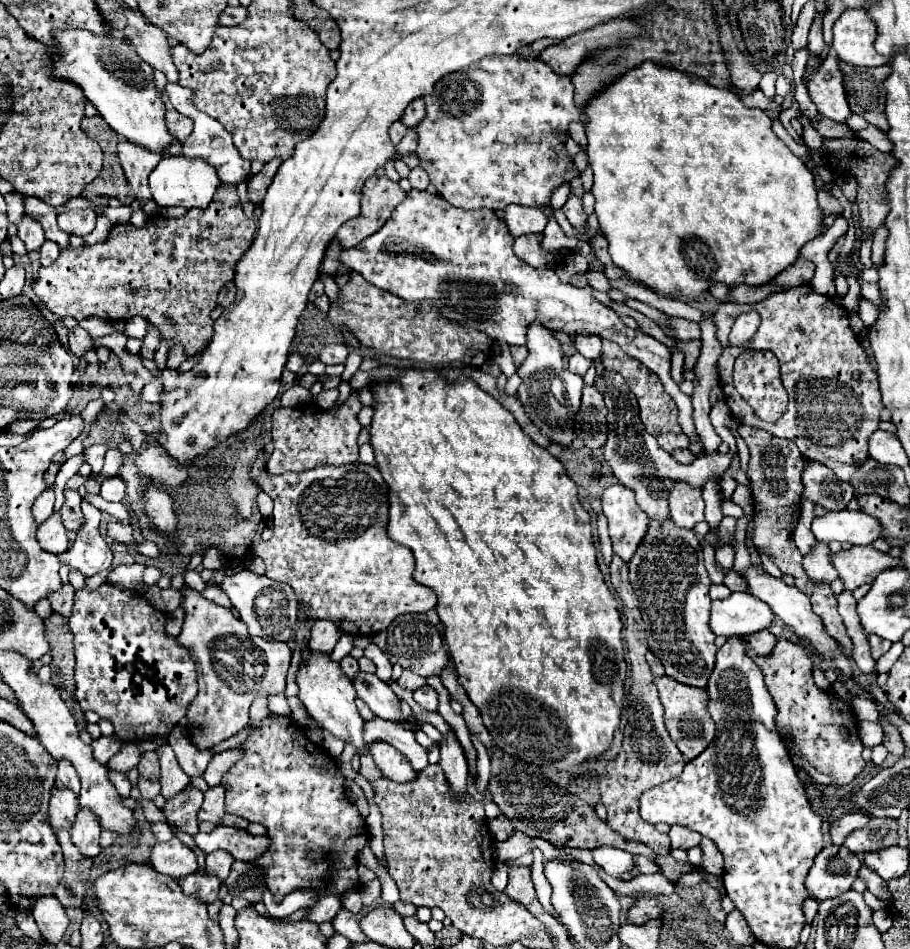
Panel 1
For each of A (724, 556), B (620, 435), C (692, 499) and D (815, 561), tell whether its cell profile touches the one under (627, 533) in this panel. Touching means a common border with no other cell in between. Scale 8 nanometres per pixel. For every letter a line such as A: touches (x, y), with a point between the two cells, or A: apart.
A: apart
B: touches (635, 498)
C: apart
D: apart

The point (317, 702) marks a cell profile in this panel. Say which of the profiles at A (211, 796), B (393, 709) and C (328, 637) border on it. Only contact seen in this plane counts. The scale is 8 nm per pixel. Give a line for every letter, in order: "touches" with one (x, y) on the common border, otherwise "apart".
A: apart
B: touches (354, 689)
C: touches (320, 651)

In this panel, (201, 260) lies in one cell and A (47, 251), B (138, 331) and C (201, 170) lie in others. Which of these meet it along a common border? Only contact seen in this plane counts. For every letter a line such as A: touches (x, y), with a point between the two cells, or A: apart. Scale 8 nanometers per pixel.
A: touches (53, 261)
B: touches (139, 316)
C: touches (210, 202)

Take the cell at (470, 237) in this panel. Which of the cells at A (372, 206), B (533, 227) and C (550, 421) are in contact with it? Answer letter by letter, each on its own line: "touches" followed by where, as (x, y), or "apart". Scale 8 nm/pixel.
A: touches (380, 228)
B: touches (508, 229)
C: touches (530, 322)

